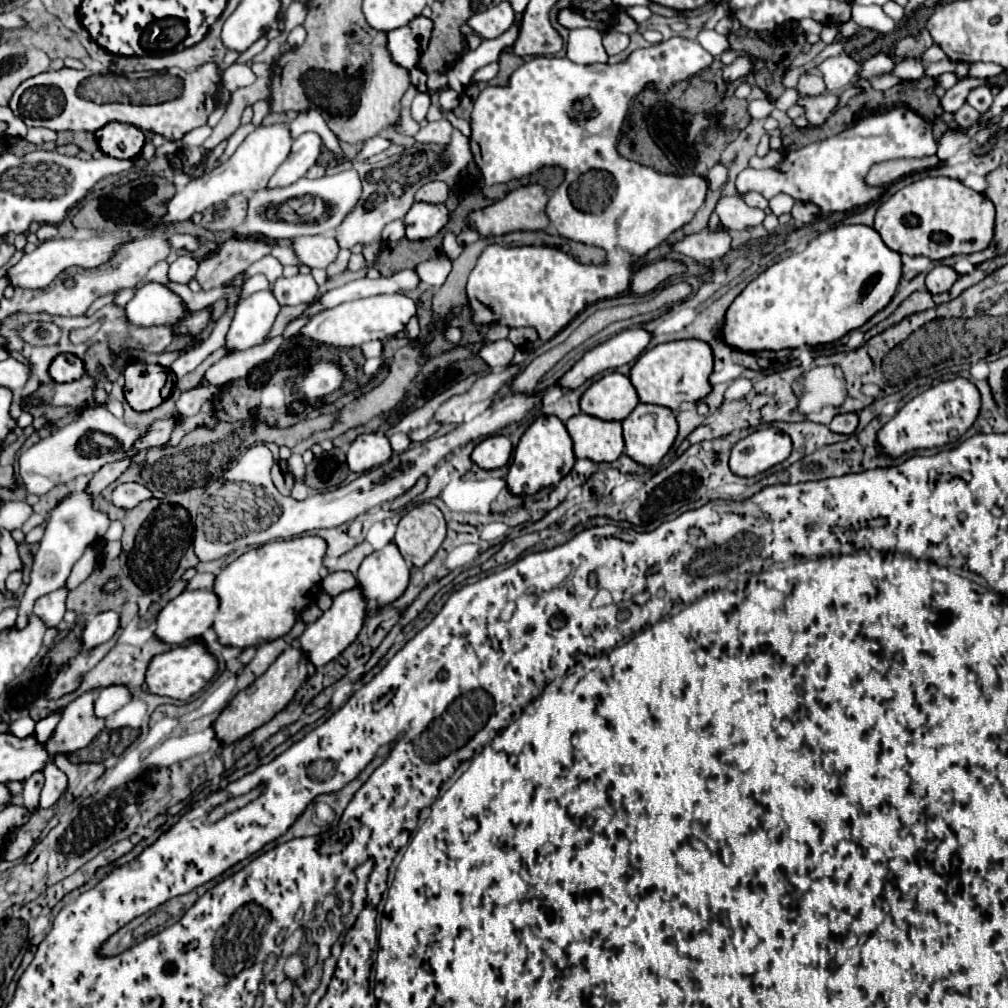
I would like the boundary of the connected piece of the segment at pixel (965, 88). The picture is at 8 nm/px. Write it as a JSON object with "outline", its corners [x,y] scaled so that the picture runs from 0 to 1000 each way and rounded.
{"outline":[[[956,77],[956,79],[952,79],[948,85],[944,85],[938,93],[937,93],[937,97],[935,97],[935,107],[938,109],[938,111],[948,111],[956,101],[958,101],[958,95],[960,95],[960,91],[964,89],[964,87],[968,87],[968,85],[978,85],[980,83],[980,79],[976,79],[976,77]]]}

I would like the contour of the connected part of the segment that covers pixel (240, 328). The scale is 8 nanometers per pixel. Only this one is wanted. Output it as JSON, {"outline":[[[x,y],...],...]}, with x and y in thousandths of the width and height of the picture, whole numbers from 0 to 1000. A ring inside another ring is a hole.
{"outline":[[[268,288],[254,290],[238,300],[222,339],[226,351],[242,349],[250,343],[260,341],[266,335],[276,310],[278,302]]]}

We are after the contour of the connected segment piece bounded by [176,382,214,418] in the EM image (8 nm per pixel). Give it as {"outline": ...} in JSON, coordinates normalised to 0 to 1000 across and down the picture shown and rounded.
{"outline":[[[198,379],[194,385],[183,387],[179,391],[177,399],[175,399],[175,409],[181,411],[181,413],[185,413],[185,415],[196,411],[196,407],[200,405],[200,401],[212,393],[212,389],[208,387],[208,383],[212,383],[212,381],[206,381],[204,383],[202,379]]]}

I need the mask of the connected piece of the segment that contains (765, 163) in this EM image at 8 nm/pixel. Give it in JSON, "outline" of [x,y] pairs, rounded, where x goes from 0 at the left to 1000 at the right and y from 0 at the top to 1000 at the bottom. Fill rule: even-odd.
{"outline":[[[764,149],[764,153],[760,157],[752,157],[752,155],[746,155],[744,157],[744,165],[746,167],[770,167],[776,159],[776,151],[770,151],[770,149]]]}

